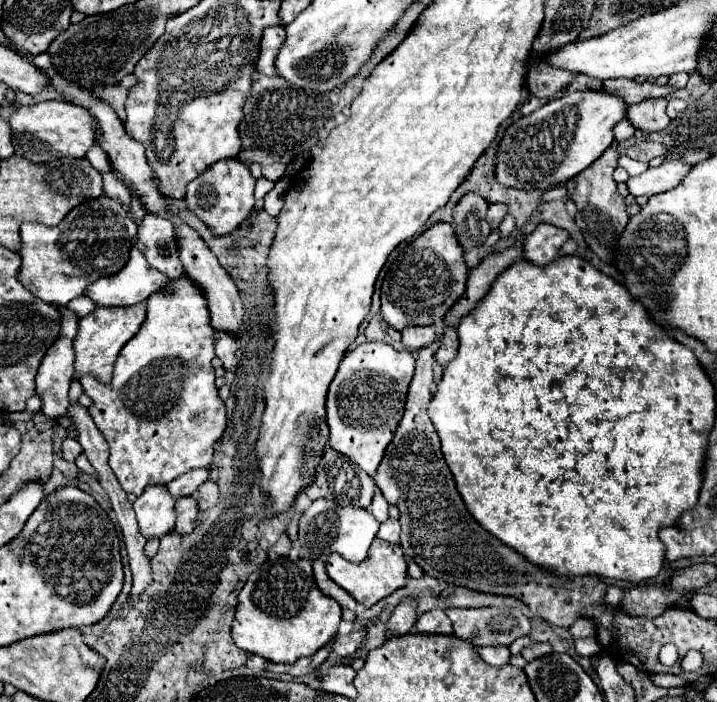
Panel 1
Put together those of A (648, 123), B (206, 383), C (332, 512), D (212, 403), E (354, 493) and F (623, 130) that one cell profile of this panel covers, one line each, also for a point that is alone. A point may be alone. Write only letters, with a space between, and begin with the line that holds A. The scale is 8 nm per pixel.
A
B D
C
E
F

